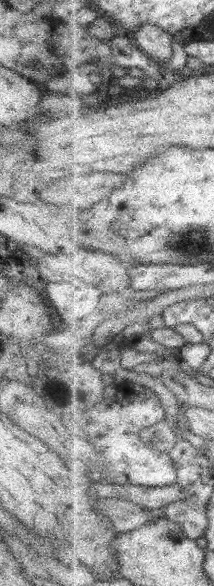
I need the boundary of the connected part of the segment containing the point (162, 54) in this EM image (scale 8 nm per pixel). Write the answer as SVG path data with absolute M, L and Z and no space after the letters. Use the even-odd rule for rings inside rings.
M143 24L141 29L134 32L132 39L143 52L162 65L166 65L170 58L174 56L173 35L161 26Z

